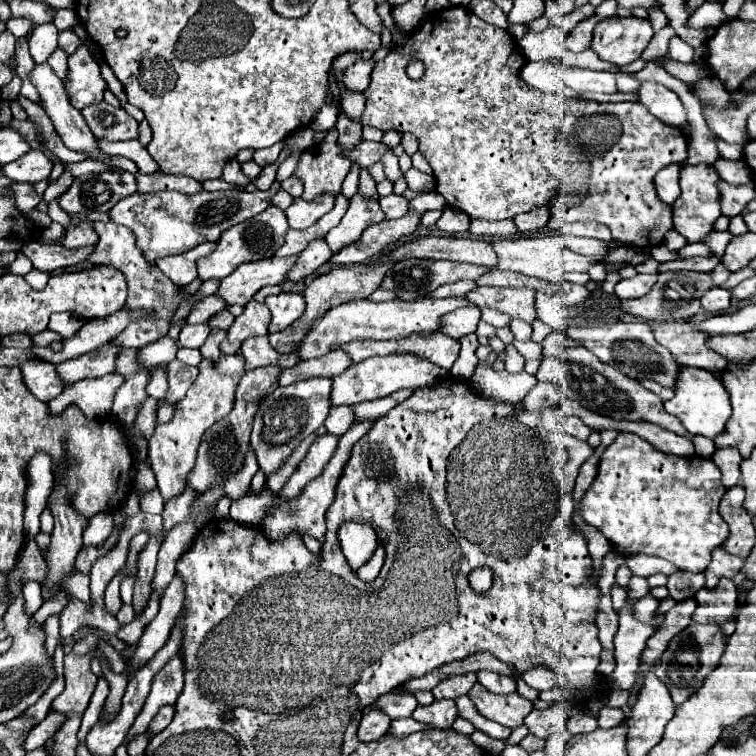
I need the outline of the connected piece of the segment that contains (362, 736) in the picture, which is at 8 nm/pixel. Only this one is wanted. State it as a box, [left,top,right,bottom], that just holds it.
[357,710,391,742]

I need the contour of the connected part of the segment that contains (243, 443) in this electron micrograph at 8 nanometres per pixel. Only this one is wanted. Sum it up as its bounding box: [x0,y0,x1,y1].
[189,368,281,492]

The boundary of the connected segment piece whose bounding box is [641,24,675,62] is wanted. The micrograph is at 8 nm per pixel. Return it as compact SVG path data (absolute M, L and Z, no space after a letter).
M667 24L665 28L661 28L661 30L653 36L653 40L651 40L651 44L645 48L645 52L641 54L641 60L651 62L651 60L655 60L655 58L667 54L669 40L671 40L673 36L675 36L675 34L673 34L673 28L671 28L669 24Z

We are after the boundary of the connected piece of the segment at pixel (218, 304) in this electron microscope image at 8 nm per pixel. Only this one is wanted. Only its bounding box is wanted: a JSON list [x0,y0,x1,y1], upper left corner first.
[187,294,227,324]

